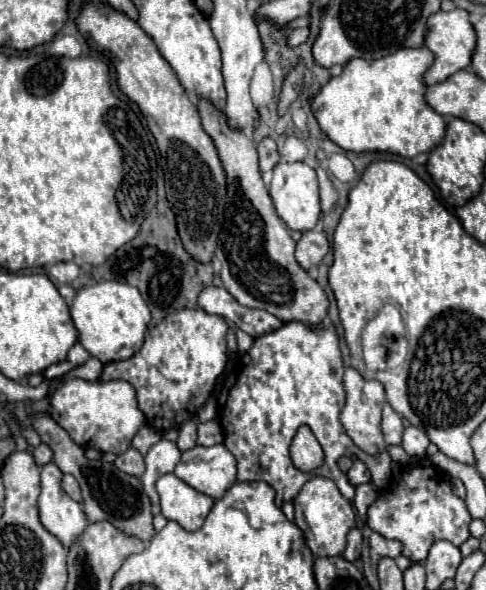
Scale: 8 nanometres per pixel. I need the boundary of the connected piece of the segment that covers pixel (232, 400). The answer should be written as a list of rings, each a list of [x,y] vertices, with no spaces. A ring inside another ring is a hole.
[[[289,321],[289,323],[285,323],[283,327],[279,327],[277,331],[271,331],[271,333],[267,333],[267,335],[257,337],[257,339],[255,339],[255,343],[253,343],[253,347],[251,347],[245,355],[239,355],[239,359],[235,361],[235,367],[233,367],[231,375],[229,375],[229,377],[227,377],[227,381],[225,381],[225,387],[223,387],[221,395],[219,395],[219,399],[217,399],[217,417],[219,417],[221,427],[225,429],[225,441],[223,441],[223,443],[225,443],[225,447],[233,453],[233,457],[237,459],[237,481],[267,481],[267,483],[275,489],[275,493],[277,493],[275,503],[277,503],[279,507],[281,507],[281,503],[283,503],[283,501],[293,501],[293,499],[295,499],[295,495],[299,493],[299,489],[307,483],[307,479],[317,477],[317,475],[321,475],[321,477],[329,477],[331,481],[335,481],[335,485],[339,487],[339,491],[341,491],[341,495],[343,495],[345,499],[349,499],[349,501],[353,499],[353,495],[355,495],[355,485],[351,485],[351,483],[349,483],[349,479],[347,479],[347,475],[345,475],[345,473],[341,473],[341,471],[339,471],[339,467],[337,467],[339,457],[359,453],[357,445],[349,439],[349,435],[345,433],[345,429],[343,429],[343,425],[341,425],[341,421],[339,421],[339,413],[341,413],[341,409],[343,409],[343,405],[345,405],[343,371],[345,371],[345,367],[343,367],[343,361],[341,361],[339,335],[337,335],[337,331],[335,331],[335,327],[333,327],[333,325],[317,325],[317,327],[315,327],[315,325],[305,325],[305,323],[301,323],[301,321]],[[301,425],[309,425],[309,427],[311,427],[311,431],[313,431],[313,435],[319,439],[319,445],[323,447],[325,463],[323,463],[321,467],[317,467],[313,473],[303,473],[303,471],[299,471],[299,469],[293,465],[291,455],[289,455],[289,445],[291,445],[293,435],[297,433],[297,429],[299,429]]]

